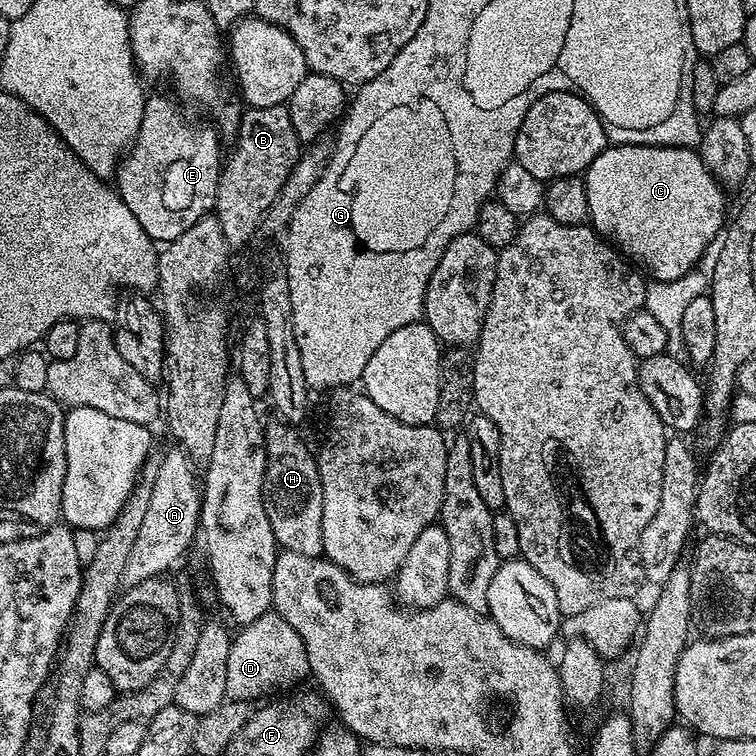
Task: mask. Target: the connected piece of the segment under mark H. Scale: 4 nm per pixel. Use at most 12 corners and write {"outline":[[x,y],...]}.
{"outline":[[264,430],[264,505],[285,552],[324,556],[316,456]]}

